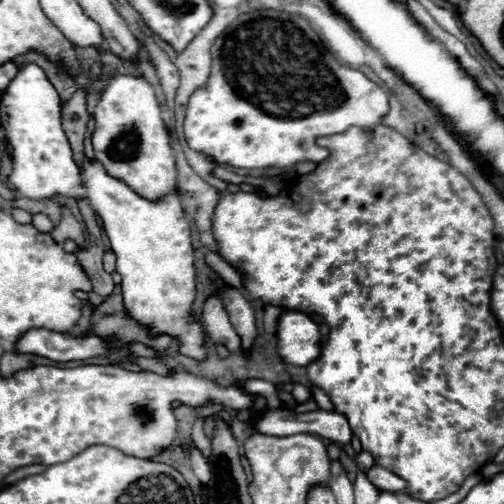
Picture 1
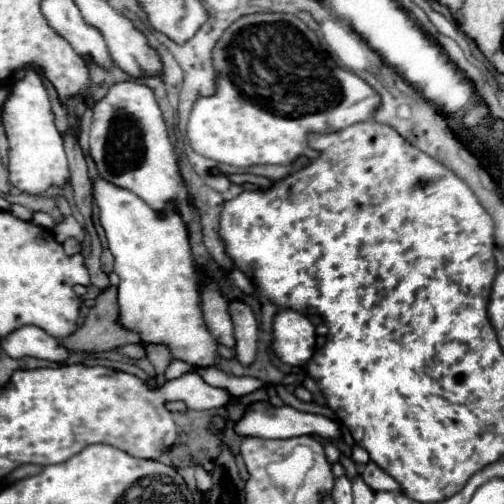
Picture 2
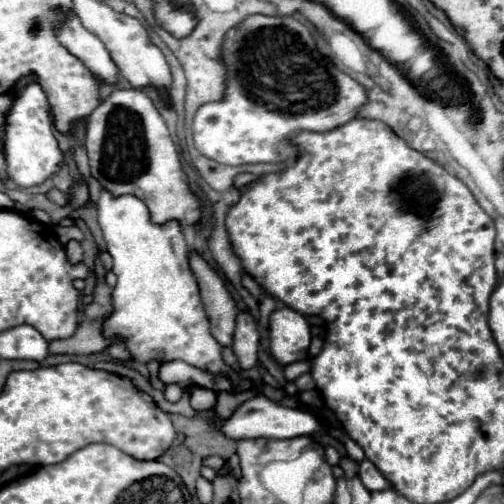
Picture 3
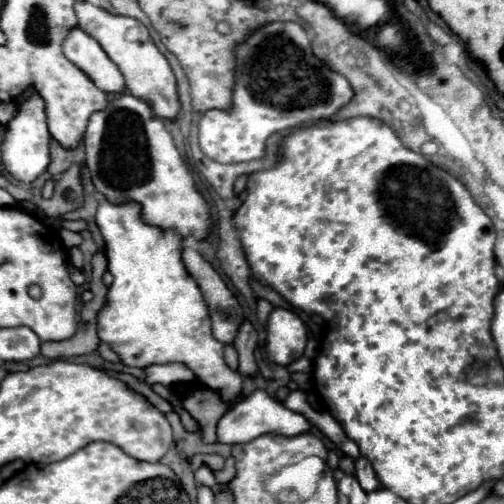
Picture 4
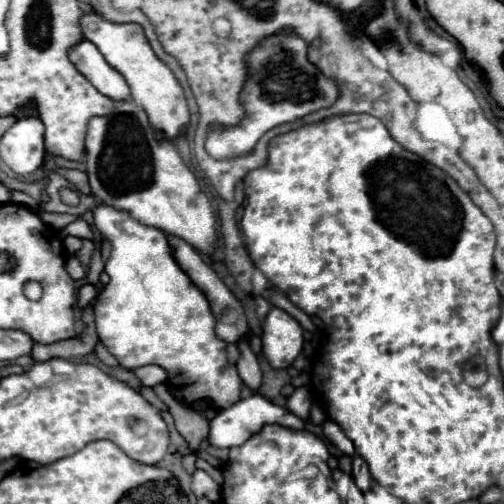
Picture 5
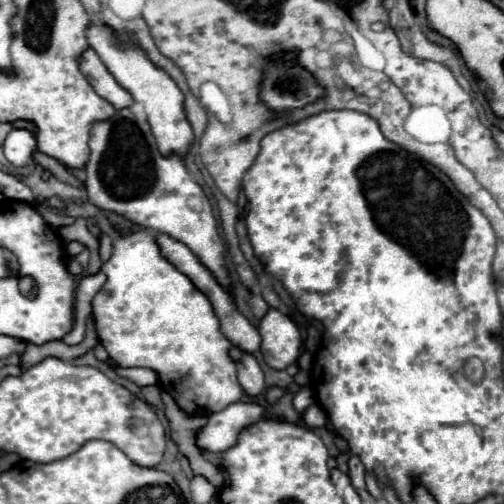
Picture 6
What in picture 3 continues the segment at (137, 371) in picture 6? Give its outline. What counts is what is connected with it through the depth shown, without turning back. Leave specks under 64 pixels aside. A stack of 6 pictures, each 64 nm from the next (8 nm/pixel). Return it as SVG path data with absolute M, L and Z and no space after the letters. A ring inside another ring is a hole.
M174 360L174 362L164 362L158 370L158 378L168 386L168 384L180 384L182 388L188 388L192 384L198 384L202 388L212 388L212 390L226 390L232 392L232 386L228 382L228 378L214 380L214 376L210 376L208 372L202 372L182 360Z

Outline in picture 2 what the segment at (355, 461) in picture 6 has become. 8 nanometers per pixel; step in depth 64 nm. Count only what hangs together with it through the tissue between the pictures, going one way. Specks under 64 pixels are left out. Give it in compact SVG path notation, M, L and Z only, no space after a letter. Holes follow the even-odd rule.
M372 460L362 468L360 472L362 480L372 488L372 490L400 490L400 486L396 484L396 480L392 480L392 476L388 476L382 468L378 468Z

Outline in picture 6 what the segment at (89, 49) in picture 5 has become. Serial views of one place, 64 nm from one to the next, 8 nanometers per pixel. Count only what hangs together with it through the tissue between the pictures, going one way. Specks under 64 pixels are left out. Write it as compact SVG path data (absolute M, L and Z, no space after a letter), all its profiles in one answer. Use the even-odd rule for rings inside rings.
M92 48L84 52L80 60L80 70L92 84L94 92L104 100L108 100L116 110L124 110L132 106L132 96L128 96L128 92L114 80L114 76L108 72L108 68L102 64L96 52L92 52Z

